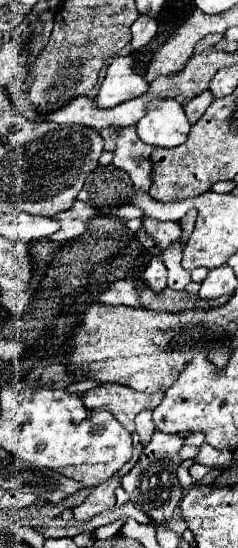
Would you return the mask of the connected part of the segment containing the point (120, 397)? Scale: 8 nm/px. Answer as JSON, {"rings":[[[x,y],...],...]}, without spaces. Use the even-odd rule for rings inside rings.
{"rings":[[[103,383],[95,389],[89,389],[81,393],[81,401],[89,409],[103,409],[111,411],[117,421],[129,431],[135,431],[135,417],[137,413],[145,409],[155,409],[163,399],[161,391],[155,391],[153,395],[145,395],[139,391],[133,391],[131,387],[125,385],[115,385],[115,383]]]}

